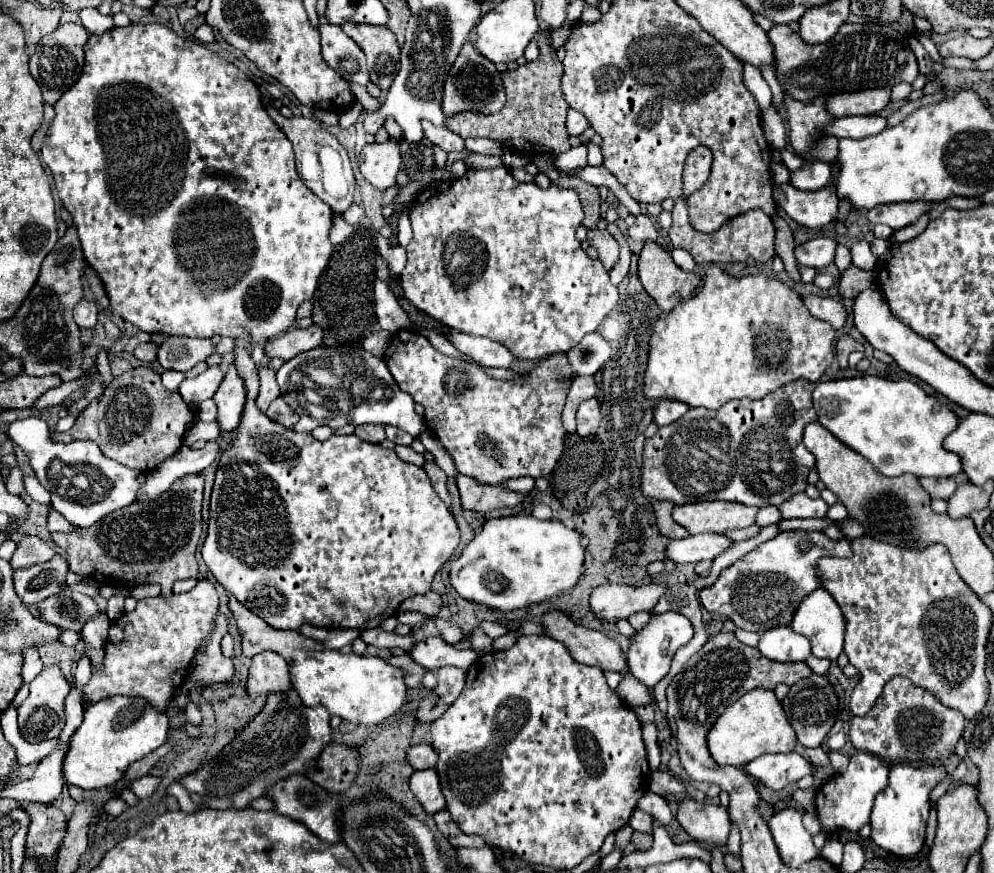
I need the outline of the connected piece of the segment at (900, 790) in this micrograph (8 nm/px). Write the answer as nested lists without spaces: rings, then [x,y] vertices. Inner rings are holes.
[[[928,764],[922,768],[914,766],[894,766],[890,770],[890,784],[884,792],[876,796],[874,810],[872,810],[872,842],[892,854],[898,856],[912,856],[920,852],[924,844],[924,834],[926,834],[926,824],[928,824],[928,814],[932,808],[930,794],[932,790],[944,782],[946,778],[946,768]]]

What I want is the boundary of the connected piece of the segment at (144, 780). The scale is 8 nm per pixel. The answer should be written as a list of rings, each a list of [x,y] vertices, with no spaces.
[[[142,776],[142,778],[138,778],[138,780],[134,780],[134,782],[130,784],[132,792],[134,792],[138,798],[148,798],[148,796],[154,792],[156,786],[158,786],[158,776]]]

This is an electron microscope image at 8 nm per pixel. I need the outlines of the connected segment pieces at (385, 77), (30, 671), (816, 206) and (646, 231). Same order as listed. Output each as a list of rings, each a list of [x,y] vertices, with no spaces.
[[[344,24],[342,30],[364,50],[370,70],[370,80],[388,90],[394,76],[398,74],[400,64],[400,46],[396,36],[386,26],[368,26],[368,24]]]
[[[28,650],[26,652],[26,656],[24,656],[24,666],[22,666],[22,678],[24,678],[24,682],[28,684],[28,682],[32,682],[34,680],[34,676],[42,670],[44,666],[42,666],[42,660],[40,660],[40,656],[38,656],[38,650]]]
[[[833,165],[833,180],[828,188],[820,188],[814,192],[796,190],[792,184],[774,186],[774,200],[778,208],[782,208],[794,222],[806,228],[820,228],[834,220],[838,210],[836,181],[839,168]]]
[[[646,214],[636,216],[636,222],[628,228],[628,234],[630,234],[630,238],[636,240],[636,242],[640,242],[640,240],[642,240],[642,242],[648,242],[648,240],[656,242],[656,238],[658,238],[656,228],[654,228],[650,216],[646,216]]]

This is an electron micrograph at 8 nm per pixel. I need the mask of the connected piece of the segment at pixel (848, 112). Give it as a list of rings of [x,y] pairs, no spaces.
[[[870,88],[846,94],[830,96],[826,108],[834,118],[860,116],[860,114],[878,114],[890,104],[890,88]]]

